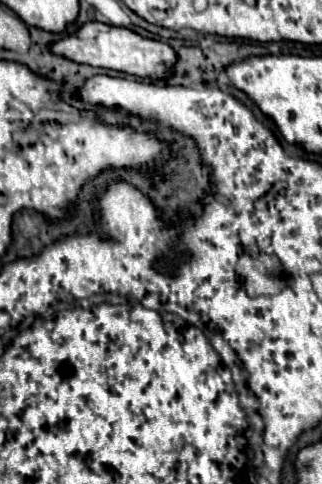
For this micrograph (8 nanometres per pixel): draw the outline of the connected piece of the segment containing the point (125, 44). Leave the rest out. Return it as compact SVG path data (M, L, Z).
M88 21L82 27L78 27L72 35L66 35L64 39L50 43L50 51L76 63L88 63L94 67L114 69L136 77L152 77L152 79L166 77L172 63L176 63L176 53L170 45L154 39L144 39L138 33L132 33L130 29L120 29L98 21Z

